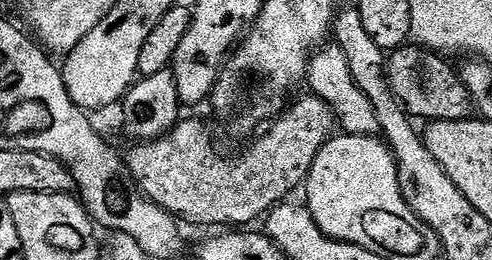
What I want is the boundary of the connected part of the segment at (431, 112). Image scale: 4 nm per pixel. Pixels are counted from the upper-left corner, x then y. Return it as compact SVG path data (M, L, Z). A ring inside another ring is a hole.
M406 43L388 54L389 86L410 118L422 117L425 123L470 120L475 109L471 91L467 91L460 72L445 61L448 60L442 54L423 49L416 43Z

